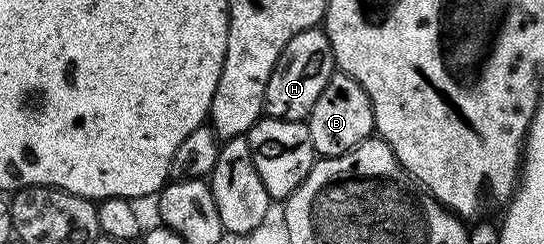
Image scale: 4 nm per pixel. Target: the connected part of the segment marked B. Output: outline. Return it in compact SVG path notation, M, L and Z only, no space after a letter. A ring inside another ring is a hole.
M342 73L329 77L325 89L321 89L321 97L317 97L317 105L313 105L311 114L307 116L305 122L315 154L319 157L344 155L372 138L375 131L373 105L369 101L369 93L365 93L365 89L361 89L361 85L353 81L353 77Z

